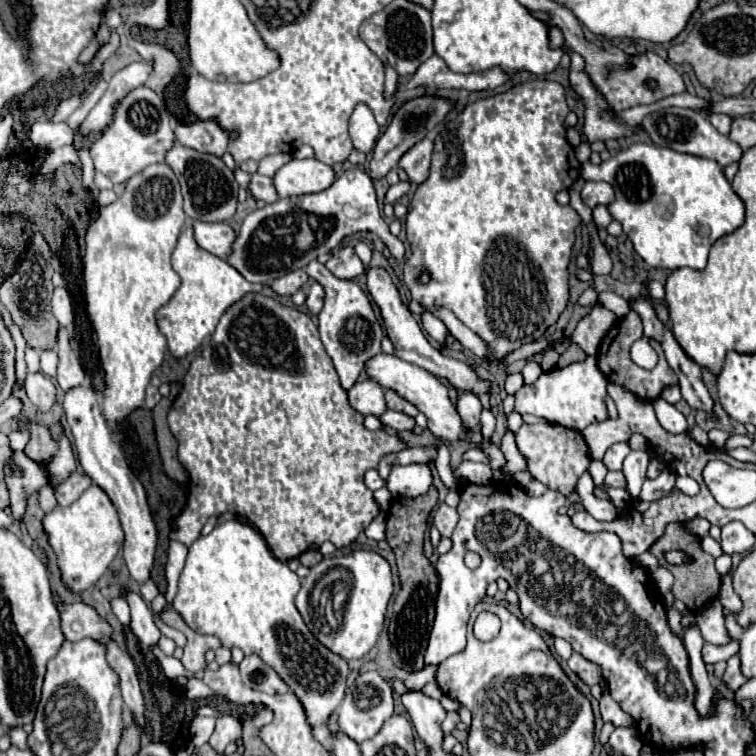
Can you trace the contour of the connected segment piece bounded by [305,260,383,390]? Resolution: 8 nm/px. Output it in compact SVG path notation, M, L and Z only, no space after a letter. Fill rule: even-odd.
M313 260L305 268L305 272L325 288L325 306L317 318L319 334L321 334L321 342L323 342L327 354L333 360L333 366L341 380L341 386L345 390L349 390L357 382L357 378L363 370L363 364L367 364L367 360L371 360L371 356L377 356L381 352L381 340L383 340L381 324L373 312L369 296L355 284L354 280L335 278L317 260Z

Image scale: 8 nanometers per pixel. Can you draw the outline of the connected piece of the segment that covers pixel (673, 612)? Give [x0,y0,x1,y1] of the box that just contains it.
[667,599,686,637]

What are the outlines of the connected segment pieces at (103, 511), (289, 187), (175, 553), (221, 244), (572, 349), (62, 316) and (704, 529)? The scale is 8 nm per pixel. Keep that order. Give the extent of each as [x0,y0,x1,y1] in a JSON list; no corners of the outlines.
[[43,484,125,592],[273,158,335,198],[167,542,187,602],[193,222,235,258],[557,344,587,366],[51,288,73,328],[685,518,711,538]]

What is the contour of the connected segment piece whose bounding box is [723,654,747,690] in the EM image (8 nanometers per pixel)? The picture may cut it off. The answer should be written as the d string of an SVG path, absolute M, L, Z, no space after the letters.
M735 654L735 656L731 656L727 660L727 670L723 674L723 680L725 680L725 684L731 690L737 690L737 688L741 688L747 682L747 678L743 676L743 672L739 672L739 654Z

